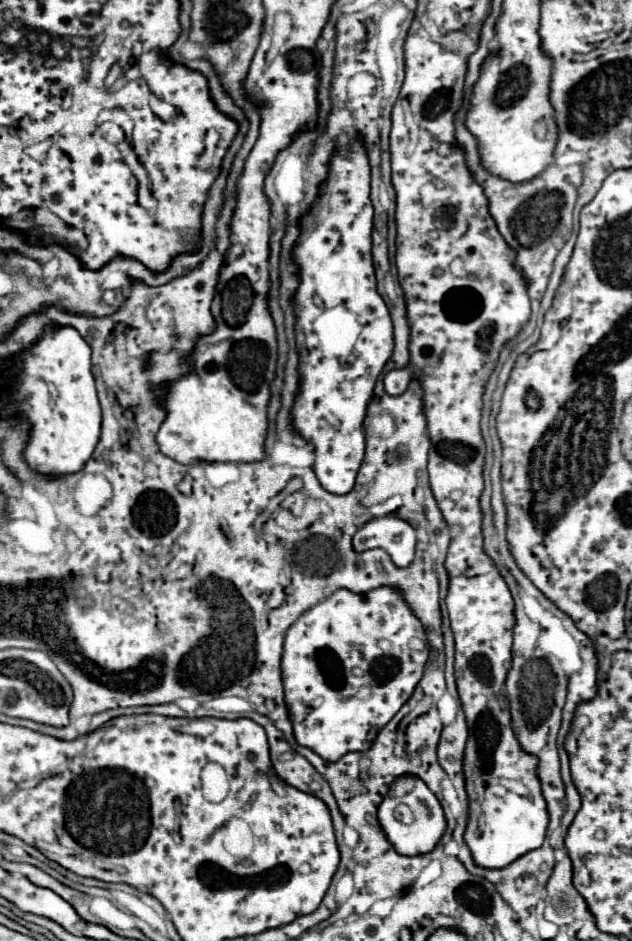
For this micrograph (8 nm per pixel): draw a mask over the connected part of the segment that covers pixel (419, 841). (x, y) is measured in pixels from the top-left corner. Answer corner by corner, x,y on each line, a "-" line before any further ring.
418,776
414,780
420,782
420,788
412,788
408,792
402,790
402,802
398,804
381,803
377,814
388,842
394,846
396,852
406,854
406,856
416,856
416,854
434,850
436,844
440,842
440,836
446,830
446,818
444,818
438,798

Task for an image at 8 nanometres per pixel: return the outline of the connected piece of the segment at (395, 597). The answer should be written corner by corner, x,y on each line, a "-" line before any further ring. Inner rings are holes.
389,586
356,594
348,588
338,588
326,600
306,610
284,636
282,652
282,684
284,702
290,712
294,738
300,746
314,750
328,762
340,760
346,752
360,752
372,746
380,728
384,728
396,712
408,702
416,684
424,674
428,660
428,640
420,620
412,614
399,591
-
408,650
412,674
408,674
-
352,668
362,668
362,676
352,674
-
368,686
372,690
368,700
358,698
358,690
-
368,734
368,742
366,742

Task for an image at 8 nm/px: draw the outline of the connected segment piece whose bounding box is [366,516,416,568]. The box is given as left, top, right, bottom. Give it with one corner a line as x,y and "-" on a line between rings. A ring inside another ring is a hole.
390,516
388,524
378,526
378,544
366,544
366,548
372,546
386,550
396,566
406,568
414,560
416,530
406,520

